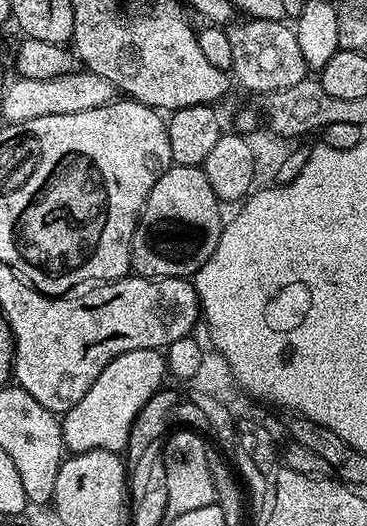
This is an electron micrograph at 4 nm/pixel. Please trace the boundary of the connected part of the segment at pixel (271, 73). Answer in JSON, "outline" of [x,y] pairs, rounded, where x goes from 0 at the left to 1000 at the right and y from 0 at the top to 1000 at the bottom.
{"outline":[[[681,34],[643,38],[616,51],[624,86],[635,97],[627,139],[638,154],[673,171],[698,171],[706,183],[749,177],[812,160],[842,135],[820,89],[809,86],[801,55],[779,40]]]}

